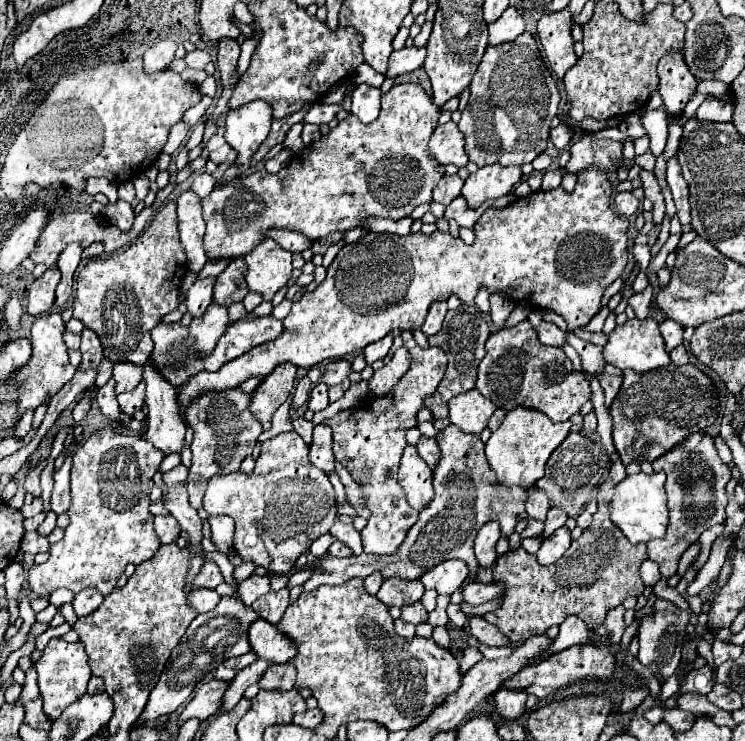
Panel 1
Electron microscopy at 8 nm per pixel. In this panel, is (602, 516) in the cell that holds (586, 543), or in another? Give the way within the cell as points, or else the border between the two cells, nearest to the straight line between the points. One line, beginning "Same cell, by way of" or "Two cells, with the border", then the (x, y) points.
Same cell, by way of (596, 529)

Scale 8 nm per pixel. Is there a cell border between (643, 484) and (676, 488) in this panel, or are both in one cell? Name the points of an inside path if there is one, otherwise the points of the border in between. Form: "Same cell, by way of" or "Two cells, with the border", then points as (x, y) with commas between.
Two cells, with the border (646, 544), (651, 540), (664, 538), (669, 525), (669, 509), (665, 490), (667, 475), (665, 471), (655, 472)

